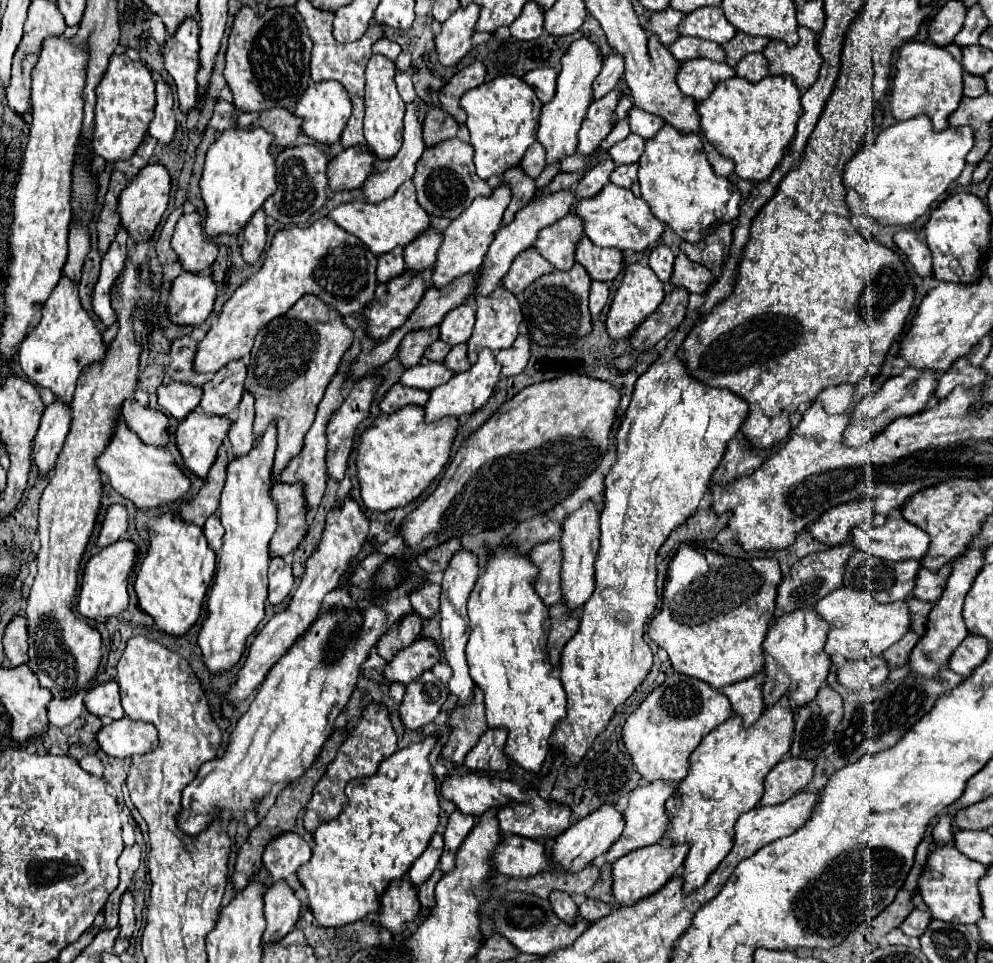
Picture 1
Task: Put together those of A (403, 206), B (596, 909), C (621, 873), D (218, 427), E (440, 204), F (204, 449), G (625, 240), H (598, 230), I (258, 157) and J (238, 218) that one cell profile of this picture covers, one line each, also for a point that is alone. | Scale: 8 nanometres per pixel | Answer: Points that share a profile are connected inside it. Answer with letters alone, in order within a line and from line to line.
A
B
C
D F
E
G H
I J

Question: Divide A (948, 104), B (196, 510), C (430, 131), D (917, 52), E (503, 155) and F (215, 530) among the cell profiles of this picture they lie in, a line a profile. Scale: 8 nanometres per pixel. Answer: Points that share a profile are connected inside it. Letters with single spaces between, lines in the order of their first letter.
A D
B
C
E
F

